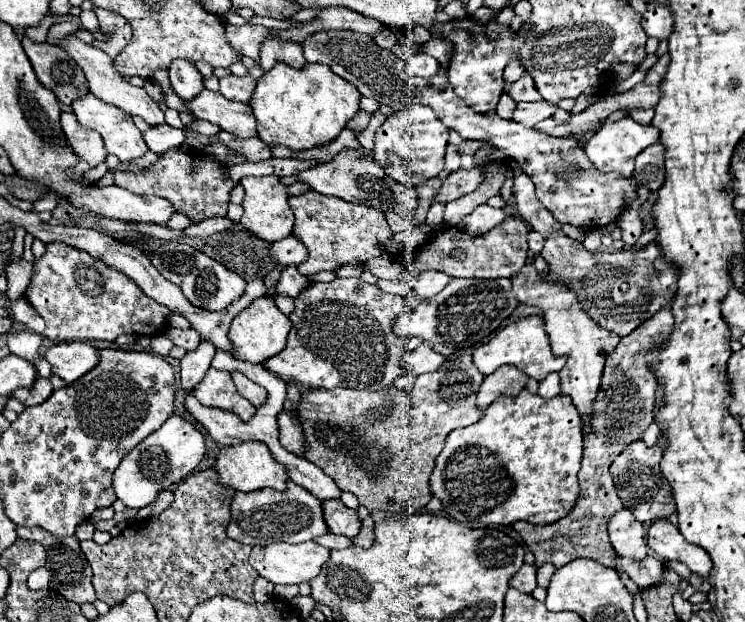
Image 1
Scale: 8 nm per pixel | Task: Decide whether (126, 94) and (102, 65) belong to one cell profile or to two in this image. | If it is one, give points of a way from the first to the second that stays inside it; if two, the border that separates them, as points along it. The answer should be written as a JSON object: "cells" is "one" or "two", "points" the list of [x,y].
{"cells":"one","points":[[110,80]]}

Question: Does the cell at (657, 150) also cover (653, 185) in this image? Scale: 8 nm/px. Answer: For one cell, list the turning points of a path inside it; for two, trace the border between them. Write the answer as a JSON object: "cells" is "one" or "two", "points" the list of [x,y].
{"cells":"one","points":[[660,168]]}

